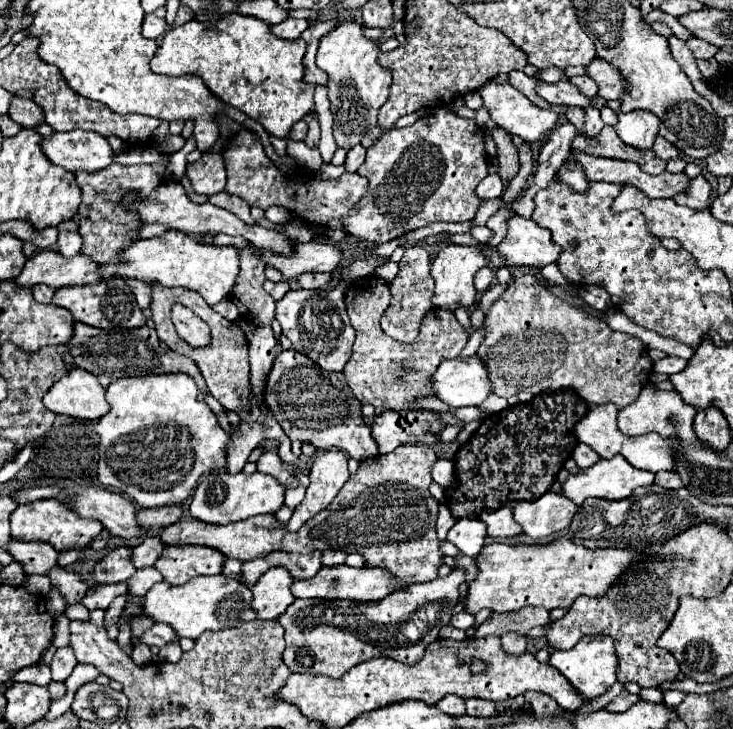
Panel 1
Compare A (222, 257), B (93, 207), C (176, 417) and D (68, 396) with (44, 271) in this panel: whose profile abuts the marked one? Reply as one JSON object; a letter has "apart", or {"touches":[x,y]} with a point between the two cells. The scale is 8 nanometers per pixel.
{"A":{"touches":[99,271]},"B":{"touches":[89,258]},"C":"apart","D":"apart"}

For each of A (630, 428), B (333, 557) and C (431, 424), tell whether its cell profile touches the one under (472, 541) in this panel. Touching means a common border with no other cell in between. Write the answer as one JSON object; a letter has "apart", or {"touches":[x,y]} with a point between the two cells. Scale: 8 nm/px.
{"A":"apart","B":"apart","C":"apart"}

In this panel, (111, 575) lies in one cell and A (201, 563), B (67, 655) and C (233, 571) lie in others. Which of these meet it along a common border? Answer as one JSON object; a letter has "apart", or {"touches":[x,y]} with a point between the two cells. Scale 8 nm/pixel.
{"A":"apart","B":"apart","C":"apart"}

